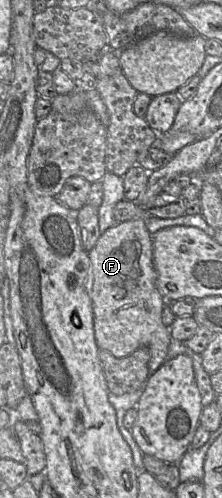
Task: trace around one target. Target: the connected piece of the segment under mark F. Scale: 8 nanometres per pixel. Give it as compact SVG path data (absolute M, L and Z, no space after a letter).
M145 220L125 221L107 229L100 235L95 247L88 252L88 256L91 262L91 301L93 307L94 335L98 348L110 352L116 358L123 358L129 356L140 347L147 347L151 352L151 358L148 364L151 375L166 361L171 335L170 328L166 327L162 322L162 311L165 307L165 301L156 286L157 273L153 262L153 235L148 231Z

